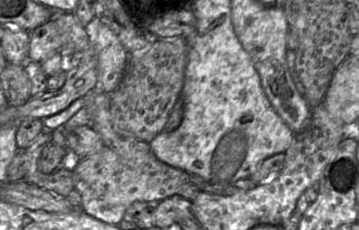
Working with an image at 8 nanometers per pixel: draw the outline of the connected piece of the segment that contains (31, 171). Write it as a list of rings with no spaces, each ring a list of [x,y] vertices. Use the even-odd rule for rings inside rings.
[[[43,131],[28,147],[23,150],[26,154],[25,176],[23,181],[36,185],[58,197],[66,198],[75,189],[72,170],[63,166],[50,174],[42,173],[38,161],[44,147],[52,140],[52,131]]]

